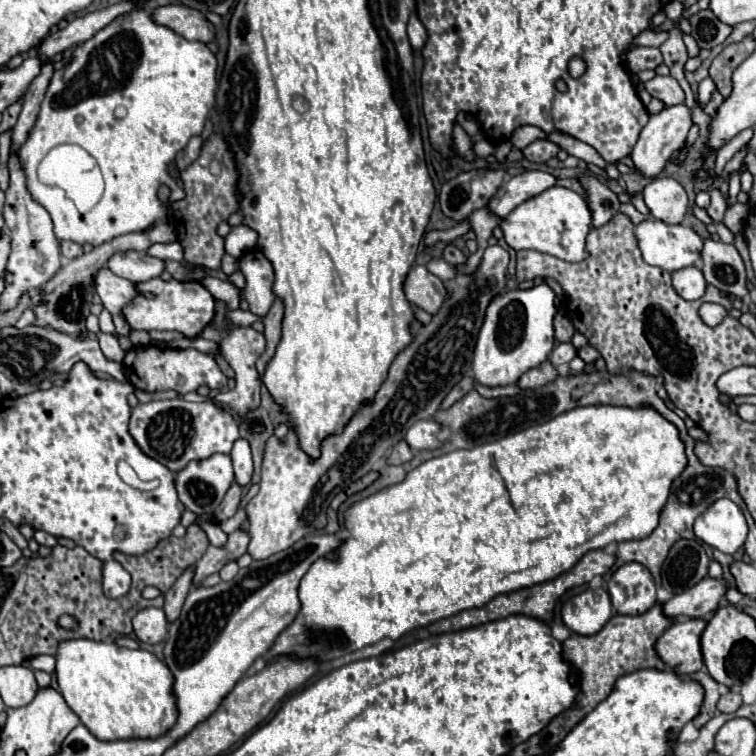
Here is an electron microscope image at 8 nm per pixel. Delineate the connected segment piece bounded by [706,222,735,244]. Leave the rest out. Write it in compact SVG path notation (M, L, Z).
M724 223L709 224L706 226L707 231L714 235L717 233L720 240L727 244L734 243L734 234L724 225Z

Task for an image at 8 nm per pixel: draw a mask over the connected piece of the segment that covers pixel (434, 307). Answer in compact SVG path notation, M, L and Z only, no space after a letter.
M414 265L412 271L408 273L404 293L410 303L432 315L436 315L444 301L450 299L450 293L444 287L444 283L422 265Z

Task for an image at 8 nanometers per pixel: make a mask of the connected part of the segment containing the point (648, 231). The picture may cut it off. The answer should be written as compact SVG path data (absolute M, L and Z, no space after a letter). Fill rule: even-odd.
M646 219L638 225L636 235L638 235L638 247L648 265L674 273L684 267L692 267L700 261L700 251L704 247L704 239L688 225L668 225L658 219Z

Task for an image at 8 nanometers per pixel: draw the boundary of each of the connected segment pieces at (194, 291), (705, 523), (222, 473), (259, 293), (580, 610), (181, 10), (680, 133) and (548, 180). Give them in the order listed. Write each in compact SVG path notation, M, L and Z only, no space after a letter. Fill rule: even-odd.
M154 277L150 281L136 285L136 297L122 309L124 321L130 329L156 329L156 331L178 331L186 339L196 339L206 325L212 323L216 315L216 301L210 291L200 281L162 281ZM144 293L154 293L154 299L144 297Z
M722 499L694 521L694 533L710 547L722 553L734 553L744 545L748 525L738 505L730 499Z
M214 455L208 457L206 461L192 461L182 469L182 473L176 473L176 491L184 507L196 515L212 513L224 499L226 491L234 483L234 469L232 469L232 459L230 455Z
M254 249L240 257L240 271L246 277L244 297L250 305L250 311L258 317L264 317L274 303L274 271L270 269L270 261L262 257L262 251Z
M602 587L600 593L586 589L572 601L564 603L562 607L564 625L578 635L596 635L608 623L610 617L612 617L610 595Z
M166 5L166 7L158 7L152 11L152 21L156 25L164 25L168 29L172 29L174 33L182 35L184 39L188 41L202 41L202 43L208 43L214 39L214 25L202 15L198 13L196 9L186 9L184 5Z
M686 105L666 107L658 115L650 115L650 121L642 129L642 133L638 137L638 143L634 145L632 155L630 155L634 169L646 179L658 177L666 169L666 165L670 163L674 153L684 145L690 127L692 127L692 119L690 119L690 109Z
M526 171L526 173L512 177L510 181L506 181L488 205L498 217L504 219L512 209L516 209L524 201L544 193L546 189L550 189L554 185L556 185L554 175L550 175L546 171Z

